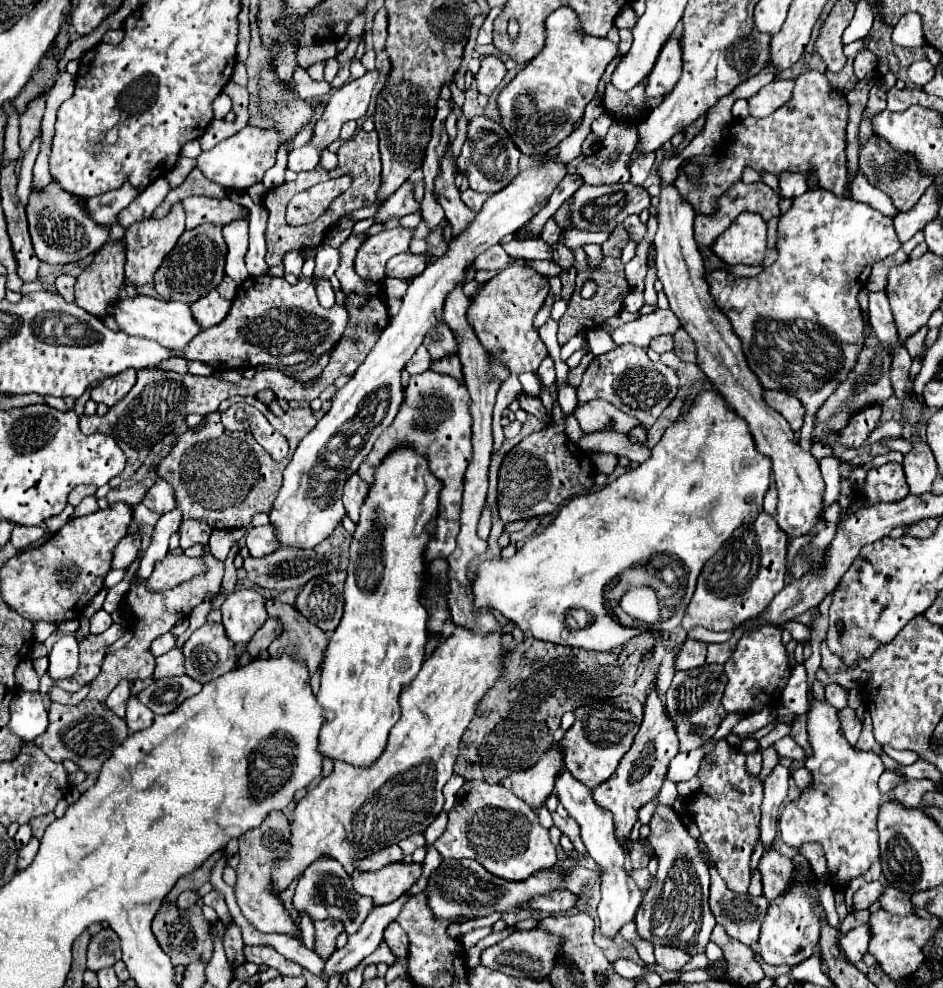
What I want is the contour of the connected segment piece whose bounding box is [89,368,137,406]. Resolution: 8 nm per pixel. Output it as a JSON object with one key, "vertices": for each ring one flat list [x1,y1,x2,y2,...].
{"vertices":[[127,368,127,370,115,374,111,378,99,380,99,386,95,386,95,388,89,390,91,400,95,400,97,404,103,402,107,406,113,406,121,398,125,398,125,394,133,388,135,378,137,378,137,370,135,368]]}

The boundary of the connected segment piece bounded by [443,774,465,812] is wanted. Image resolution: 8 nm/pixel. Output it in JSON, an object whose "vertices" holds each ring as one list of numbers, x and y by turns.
{"vertices":[[453,774,451,780,445,784,445,788,443,788,443,794,445,794,445,806,443,806,443,810,445,810,445,812,451,810,451,806,453,806,453,798,455,798,455,792,457,792,463,784,465,784,465,778,459,776,459,774]]}

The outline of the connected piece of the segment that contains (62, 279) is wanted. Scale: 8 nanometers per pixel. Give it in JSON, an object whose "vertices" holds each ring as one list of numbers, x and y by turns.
{"vertices":[[63,274,63,276,59,276,57,278,57,282,55,282,55,286,57,286,57,292,67,300,67,302,75,302,75,296,73,296,73,288,75,288,75,278,73,276,67,276,67,274]]}

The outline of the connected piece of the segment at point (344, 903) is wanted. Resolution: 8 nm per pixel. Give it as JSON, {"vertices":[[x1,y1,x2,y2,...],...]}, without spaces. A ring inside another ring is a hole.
{"vertices":[[317,858,315,862,311,862,299,884,297,884,297,892,293,896,293,904,297,908,297,912,305,910,309,912,309,916,313,920,319,920,323,916,327,918,333,918,333,920,339,920,345,924,345,932,347,934,355,934,361,930,361,924,367,920,367,916,371,914,371,910,375,908,373,900,367,898,367,896,359,896,355,890,353,890,353,884,351,884,351,876,345,872,345,868,335,860,335,858],[343,892,347,894,349,900,343,900]]}

